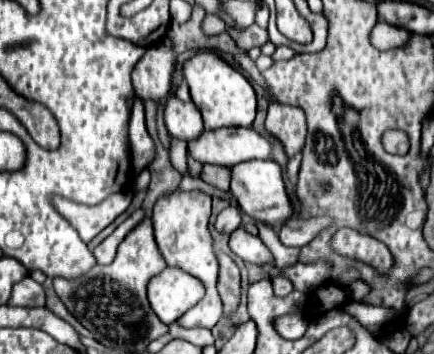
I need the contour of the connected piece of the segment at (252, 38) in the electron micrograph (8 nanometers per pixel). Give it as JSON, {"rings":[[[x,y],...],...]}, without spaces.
{"rings":[[[256,23],[244,30],[228,29],[228,33],[235,44],[246,51],[268,41],[267,30],[259,27]]]}

